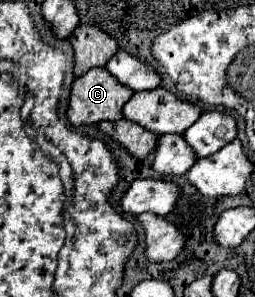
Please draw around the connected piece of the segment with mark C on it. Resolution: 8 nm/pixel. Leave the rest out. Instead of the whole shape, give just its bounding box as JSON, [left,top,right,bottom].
[67,68,133,126]

